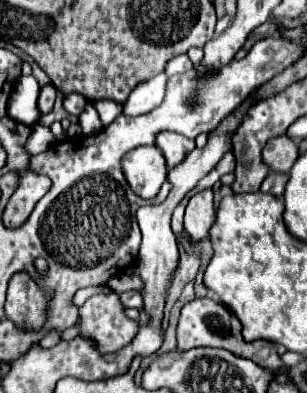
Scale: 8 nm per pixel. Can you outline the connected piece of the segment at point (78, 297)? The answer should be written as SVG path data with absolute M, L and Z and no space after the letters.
M89 286L80 289L79 291L76 292L76 294L73 297L73 303L81 307L85 301L90 298L94 294L110 294L113 292L112 289L105 287L105 286Z

